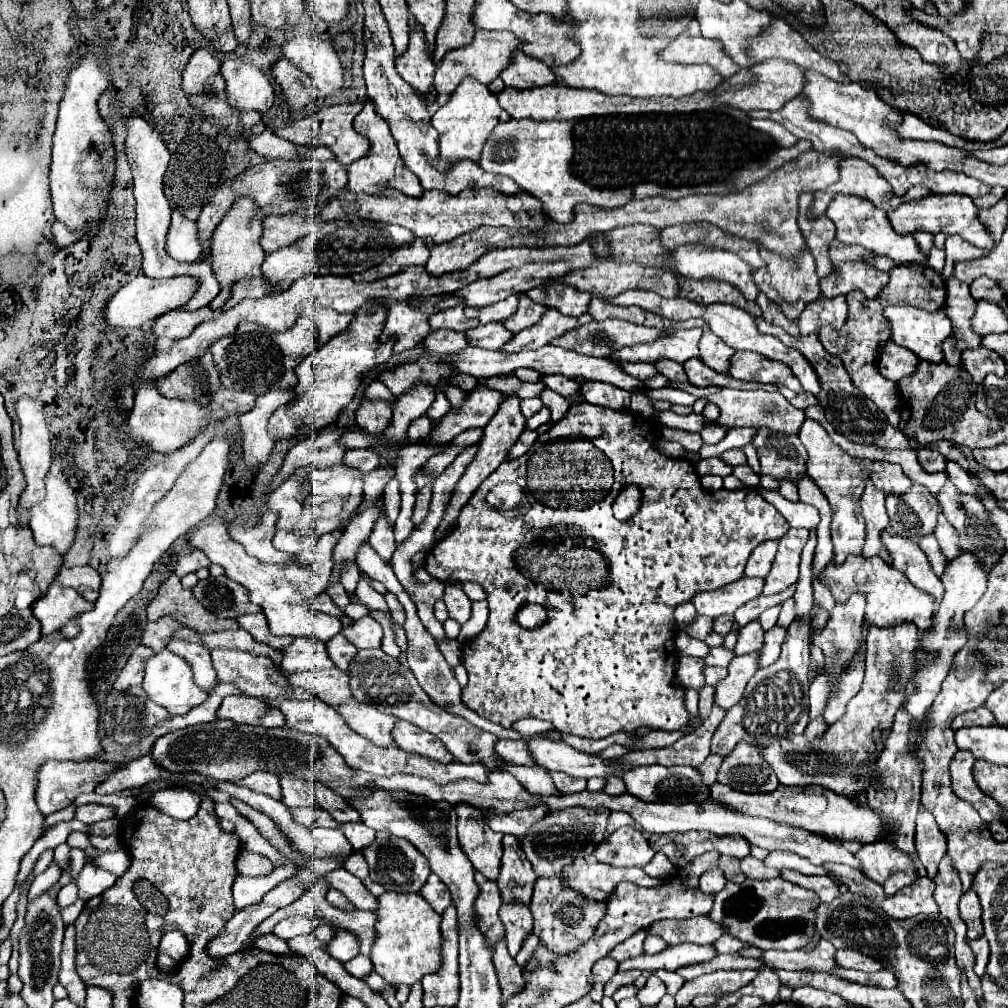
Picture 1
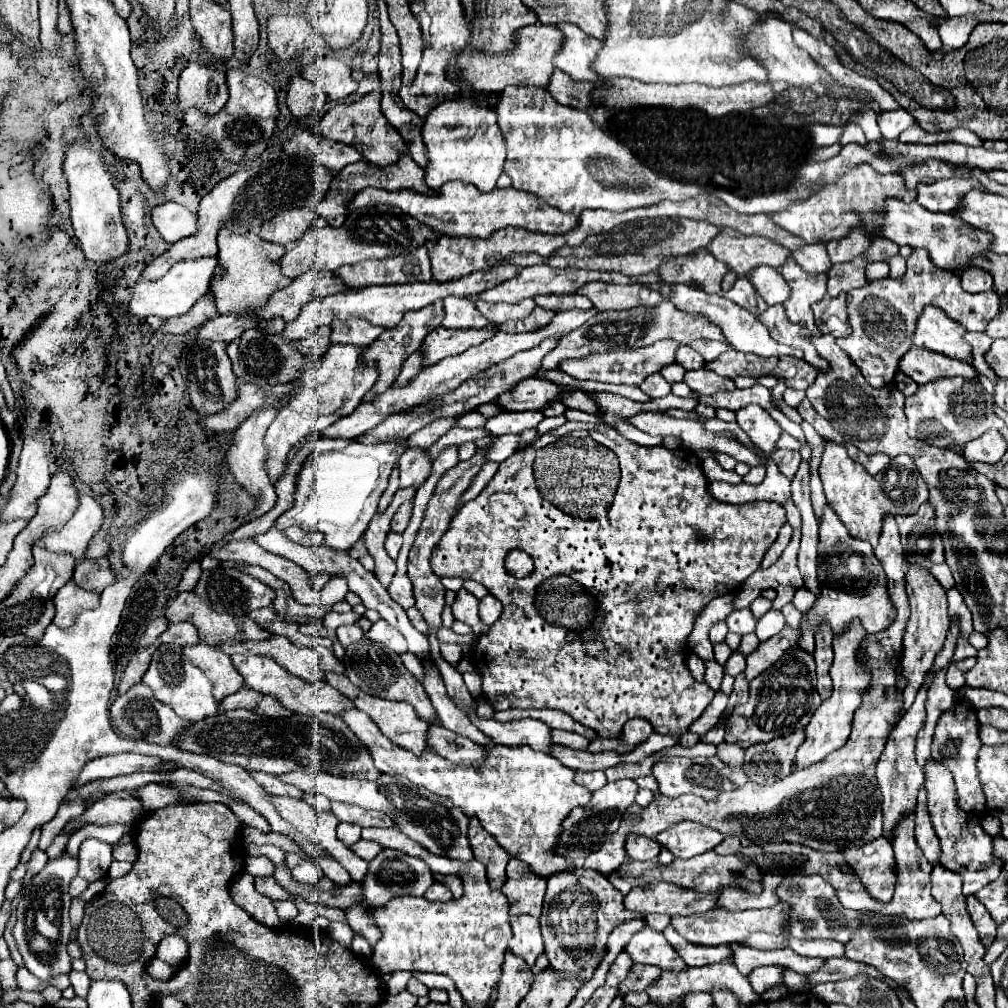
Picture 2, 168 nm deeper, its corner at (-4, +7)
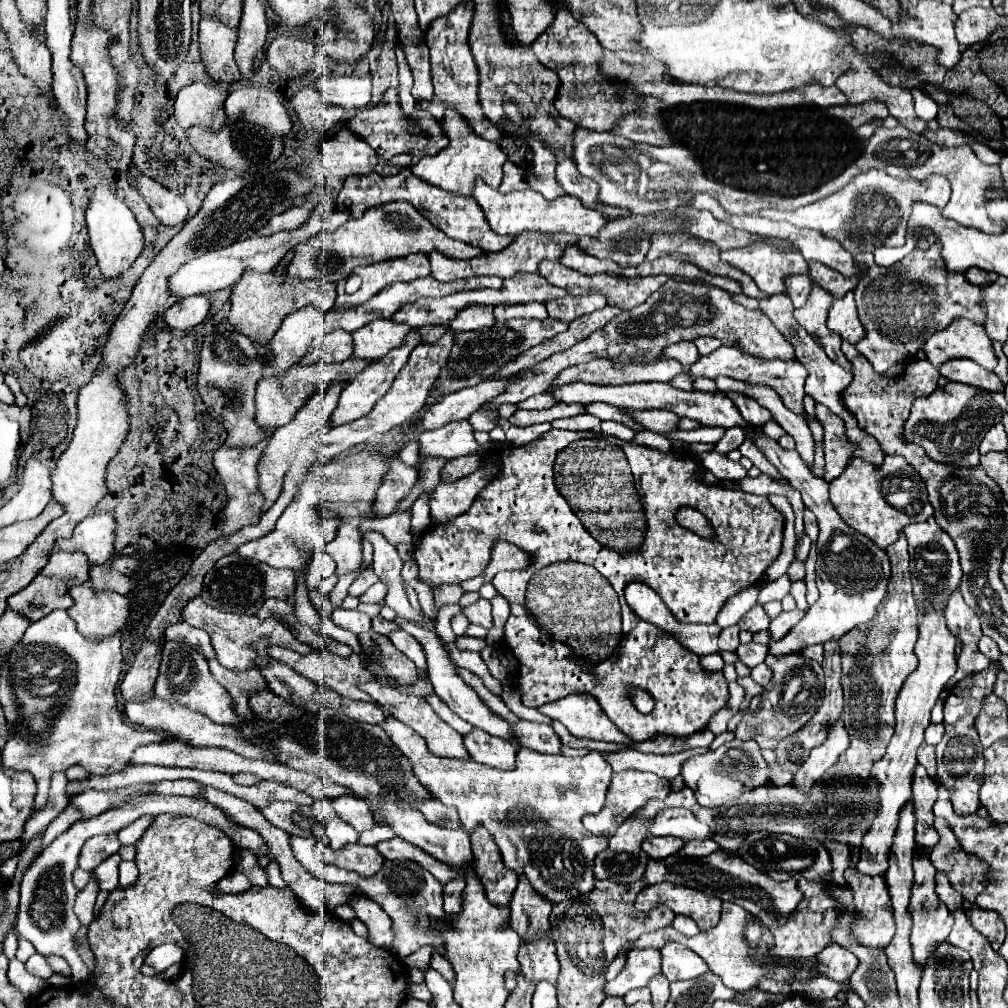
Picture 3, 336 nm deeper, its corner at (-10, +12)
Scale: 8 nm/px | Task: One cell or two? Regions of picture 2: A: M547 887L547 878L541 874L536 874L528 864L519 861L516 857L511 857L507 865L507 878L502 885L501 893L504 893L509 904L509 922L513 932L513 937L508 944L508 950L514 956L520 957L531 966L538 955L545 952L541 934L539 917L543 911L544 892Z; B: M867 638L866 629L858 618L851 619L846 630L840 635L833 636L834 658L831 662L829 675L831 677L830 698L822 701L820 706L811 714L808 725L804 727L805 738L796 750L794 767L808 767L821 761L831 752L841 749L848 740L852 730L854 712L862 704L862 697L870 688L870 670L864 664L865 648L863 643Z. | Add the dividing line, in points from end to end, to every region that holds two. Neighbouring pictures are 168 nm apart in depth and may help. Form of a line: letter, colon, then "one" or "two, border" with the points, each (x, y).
A: two, border (510, 915), (529, 913), (538, 918)
B: one

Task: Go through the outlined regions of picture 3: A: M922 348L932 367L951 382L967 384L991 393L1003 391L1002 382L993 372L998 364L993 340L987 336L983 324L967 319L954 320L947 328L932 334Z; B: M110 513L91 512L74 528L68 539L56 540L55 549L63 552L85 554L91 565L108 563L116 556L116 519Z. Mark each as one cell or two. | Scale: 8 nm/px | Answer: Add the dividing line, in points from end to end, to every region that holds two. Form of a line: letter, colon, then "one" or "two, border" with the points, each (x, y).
A: two, border (939, 370), (952, 359), (966, 358), (971, 359), (986, 370), (992, 371)
B: one

